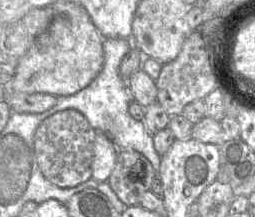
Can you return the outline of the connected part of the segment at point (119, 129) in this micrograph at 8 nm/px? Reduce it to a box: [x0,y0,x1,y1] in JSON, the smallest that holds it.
[36,38,162,173]

